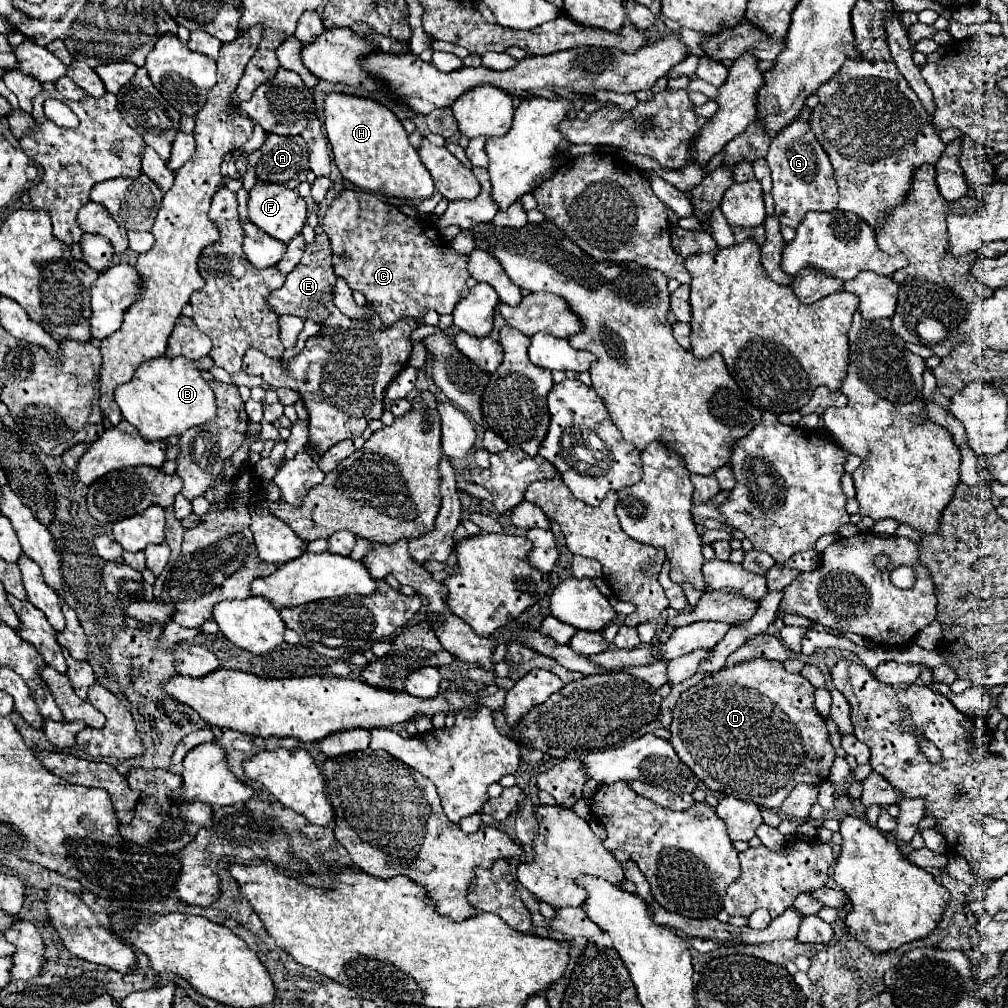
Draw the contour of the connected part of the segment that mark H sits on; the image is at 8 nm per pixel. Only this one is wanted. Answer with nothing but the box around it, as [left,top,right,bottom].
[324,93,434,201]

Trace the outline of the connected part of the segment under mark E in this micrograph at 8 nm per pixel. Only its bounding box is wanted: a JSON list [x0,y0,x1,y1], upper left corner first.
[268,233,352,333]

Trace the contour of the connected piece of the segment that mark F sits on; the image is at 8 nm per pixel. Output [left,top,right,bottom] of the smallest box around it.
[248,183,308,243]

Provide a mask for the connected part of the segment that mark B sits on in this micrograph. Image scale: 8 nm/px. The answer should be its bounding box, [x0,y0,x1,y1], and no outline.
[114,357,216,441]

